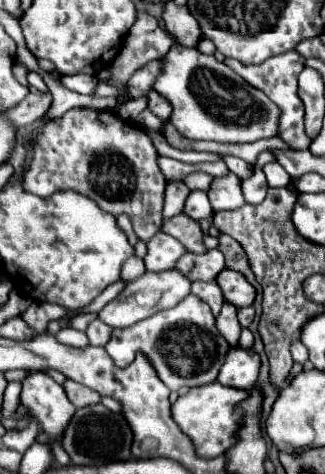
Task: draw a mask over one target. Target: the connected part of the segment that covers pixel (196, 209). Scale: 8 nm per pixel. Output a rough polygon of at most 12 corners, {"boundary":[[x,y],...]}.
{"boundary":[[190,191],[184,213],[196,221],[214,211],[204,191]]}

